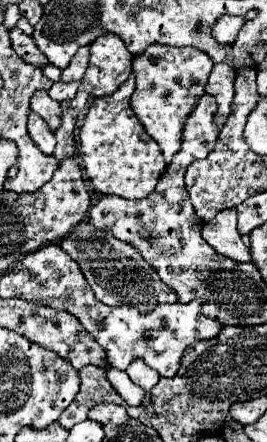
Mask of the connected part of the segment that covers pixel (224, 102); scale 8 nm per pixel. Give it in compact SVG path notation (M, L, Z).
M214 64L210 78L206 82L206 92L212 94L218 102L216 112L216 126L222 128L232 112L232 98L234 98L234 84L230 84L230 66L228 64Z

